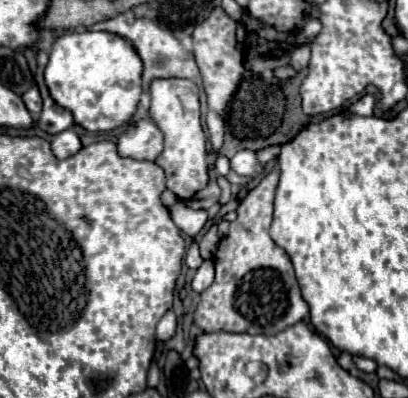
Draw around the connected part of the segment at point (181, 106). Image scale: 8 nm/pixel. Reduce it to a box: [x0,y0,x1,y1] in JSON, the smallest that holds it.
[149,77,209,199]

